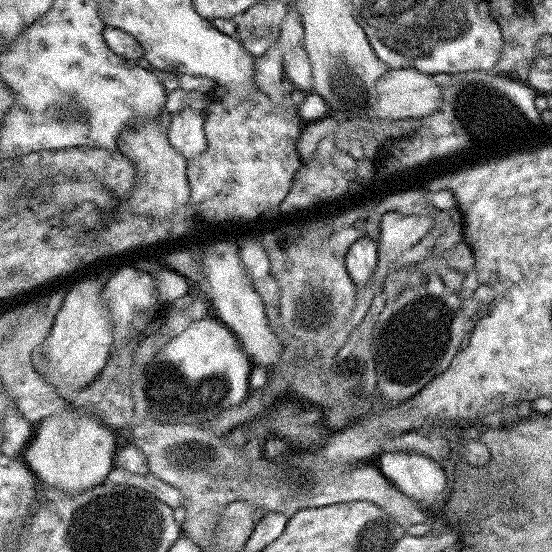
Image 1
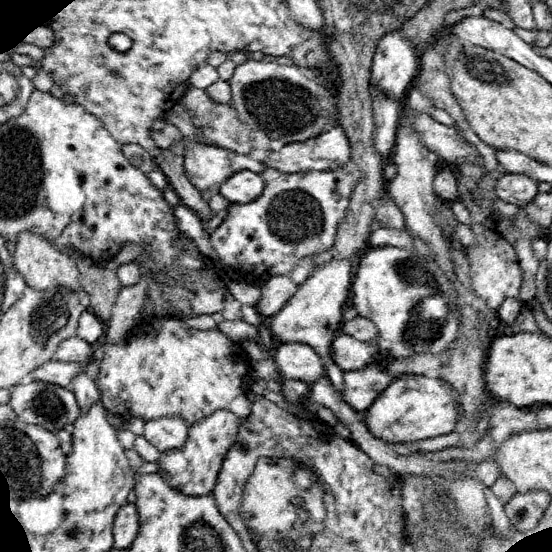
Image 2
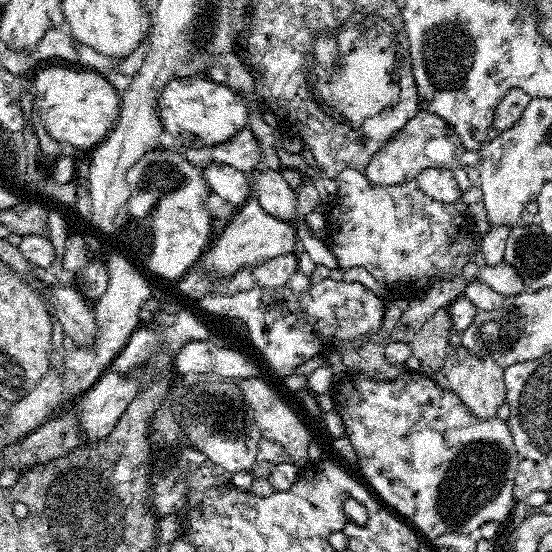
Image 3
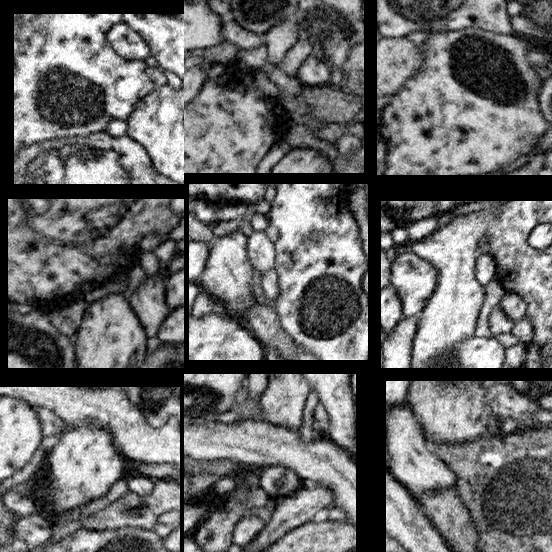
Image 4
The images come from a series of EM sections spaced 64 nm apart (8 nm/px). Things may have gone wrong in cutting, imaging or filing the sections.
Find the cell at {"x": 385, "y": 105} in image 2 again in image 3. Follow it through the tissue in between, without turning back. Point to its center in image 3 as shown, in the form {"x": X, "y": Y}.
{"x": 266, "y": 336}

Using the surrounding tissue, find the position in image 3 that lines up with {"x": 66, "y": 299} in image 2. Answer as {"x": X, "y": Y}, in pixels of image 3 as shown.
{"x": 471, "y": 347}

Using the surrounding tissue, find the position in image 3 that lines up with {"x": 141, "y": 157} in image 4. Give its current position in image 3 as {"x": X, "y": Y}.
{"x": 394, "y": 130}

